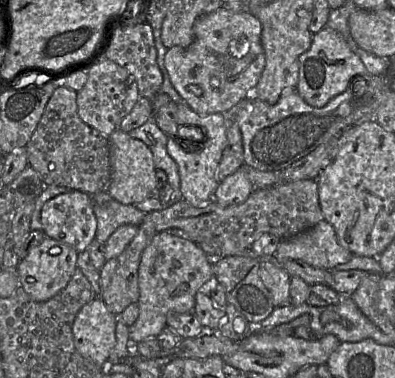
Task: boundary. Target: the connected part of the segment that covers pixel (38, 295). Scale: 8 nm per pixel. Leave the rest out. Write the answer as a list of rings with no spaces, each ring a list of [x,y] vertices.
[[[45,237],[40,245],[20,260],[17,267],[20,284],[34,301],[47,301],[67,286],[77,268],[77,258],[78,252],[72,246]]]

